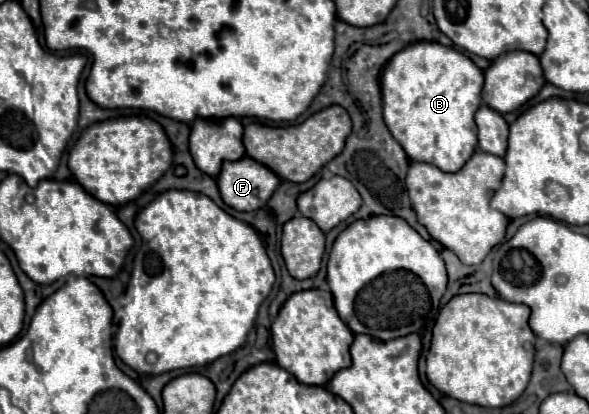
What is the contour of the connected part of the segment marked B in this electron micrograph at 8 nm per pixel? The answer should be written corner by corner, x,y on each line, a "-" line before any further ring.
414,42
396,52
382,70
384,122
412,162
428,162
442,172
458,172
476,152
474,114
482,104
482,70
454,48

